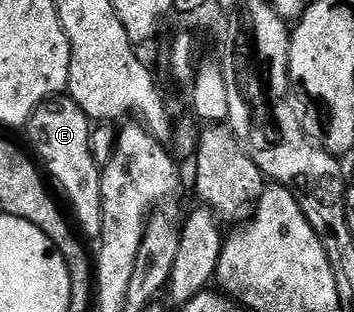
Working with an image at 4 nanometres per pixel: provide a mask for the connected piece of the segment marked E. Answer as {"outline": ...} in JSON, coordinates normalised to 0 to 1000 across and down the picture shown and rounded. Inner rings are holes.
{"outline":[[[192,304],[153,308],[113,333],[82,381],[76,426],[93,474],[130,513],[121,538],[150,561],[150,577],[184,612],[195,654],[206,663],[203,702],[226,753],[246,763],[282,760],[291,737],[291,583],[288,529],[263,503],[263,462],[251,452],[251,369]]]}

